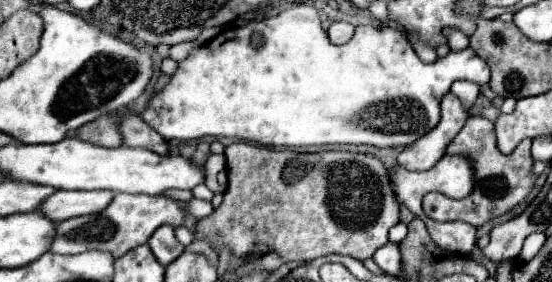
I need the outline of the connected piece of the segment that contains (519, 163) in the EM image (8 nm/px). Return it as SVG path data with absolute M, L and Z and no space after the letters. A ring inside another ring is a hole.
M470 117L462 131L454 137L454 141L448 145L446 153L464 153L472 159L474 171L476 171L476 185L472 197L454 201L438 192L430 192L423 198L422 207L426 215L430 215L436 221L464 221L474 227L482 227L484 223L502 217L510 213L514 207L518 207L528 193L534 187L536 175L532 173L532 155L530 155L530 139L522 141L510 155L500 153L496 147L496 135L494 135L494 123L484 117Z

